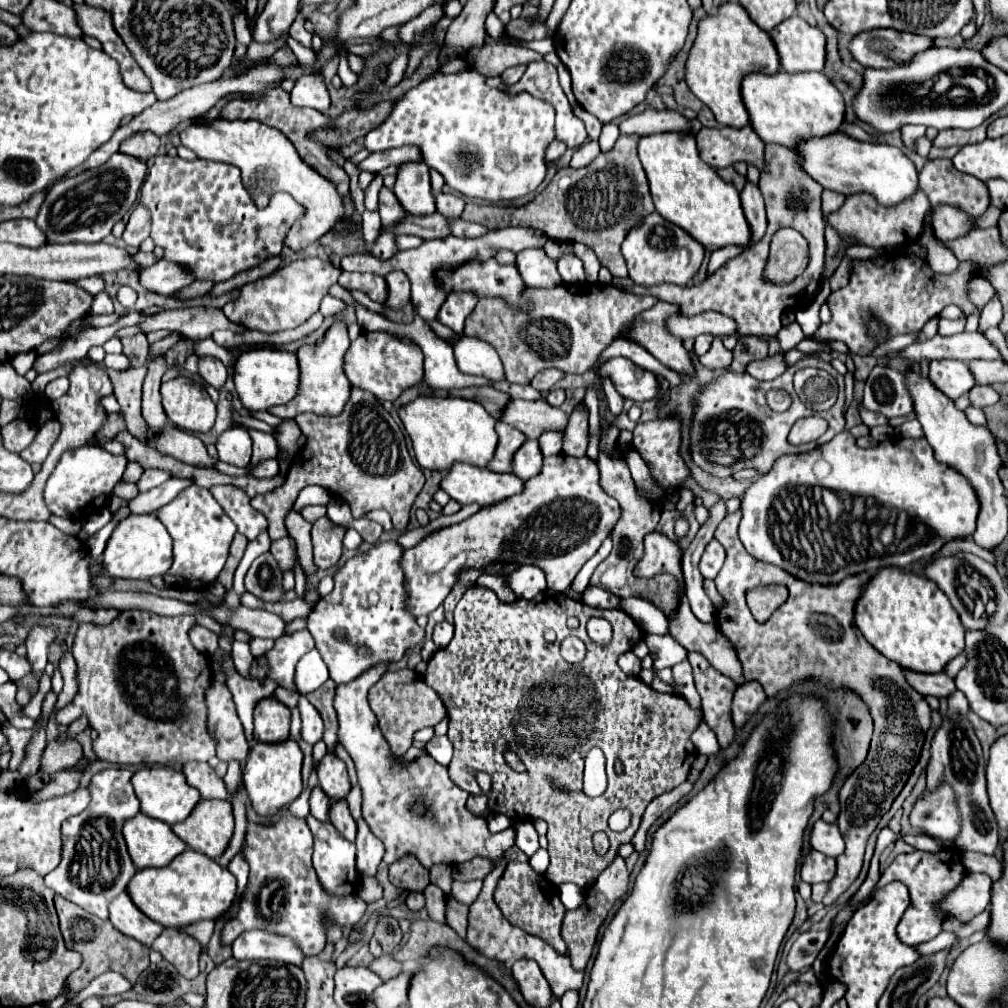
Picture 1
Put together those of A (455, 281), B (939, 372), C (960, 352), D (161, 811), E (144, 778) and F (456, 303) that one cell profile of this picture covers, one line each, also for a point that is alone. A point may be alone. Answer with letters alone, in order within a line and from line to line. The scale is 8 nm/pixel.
A
B
C
D E
F

